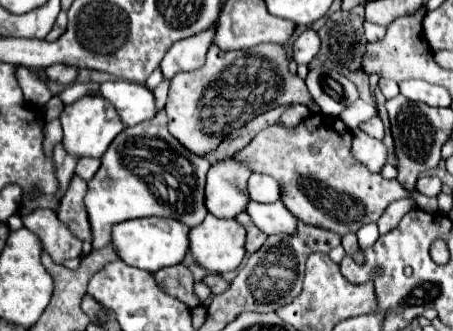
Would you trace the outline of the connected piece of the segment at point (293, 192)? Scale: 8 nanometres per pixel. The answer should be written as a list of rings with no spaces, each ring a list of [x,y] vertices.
[[[321,113],[309,115],[297,127],[285,127],[281,121],[263,129],[255,139],[237,153],[249,161],[253,173],[265,173],[281,183],[281,201],[299,219],[323,219],[325,227],[337,235],[357,233],[359,221],[375,223],[389,203],[413,197],[417,207],[429,213],[437,211],[437,197],[425,197],[419,191],[405,191],[397,181],[373,175],[351,153],[351,129],[337,117]]]

